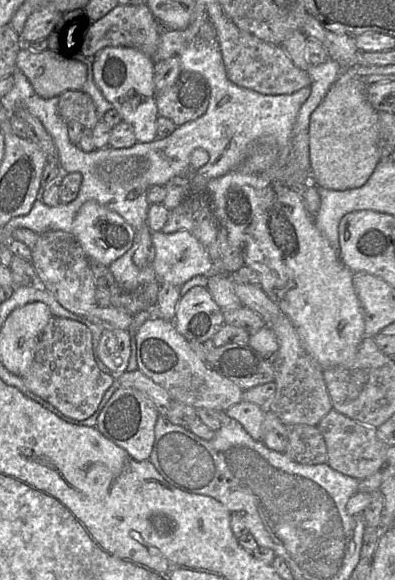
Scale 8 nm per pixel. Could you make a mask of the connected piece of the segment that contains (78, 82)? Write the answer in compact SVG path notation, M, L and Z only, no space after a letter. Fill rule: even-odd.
M21 48L16 67L28 78L35 92L45 99L60 96L68 90L82 91L87 80L85 64L49 49L38 52Z

